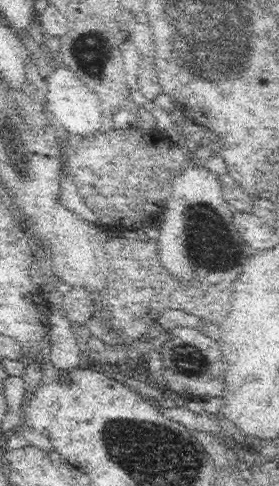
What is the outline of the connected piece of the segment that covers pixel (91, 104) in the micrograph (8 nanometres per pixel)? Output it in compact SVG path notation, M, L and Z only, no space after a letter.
M56 64L47 80L47 85L45 101L48 102L50 110L55 112L54 116L57 116L57 120L61 120L61 124L69 132L87 134L87 132L97 131L102 127L102 120L105 116L103 115L103 104L101 104L99 96L77 76L73 69Z

